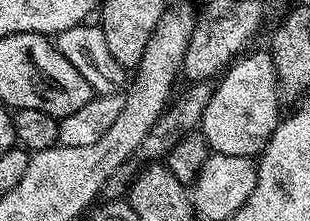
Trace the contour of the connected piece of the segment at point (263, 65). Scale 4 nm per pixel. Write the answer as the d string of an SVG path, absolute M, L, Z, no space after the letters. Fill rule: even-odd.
M270 50L254 51L240 55L222 72L221 78L214 84L209 105L205 105L201 134L206 137L207 146L214 154L246 159L258 156L267 146L272 133L279 128L281 88L277 69Z

